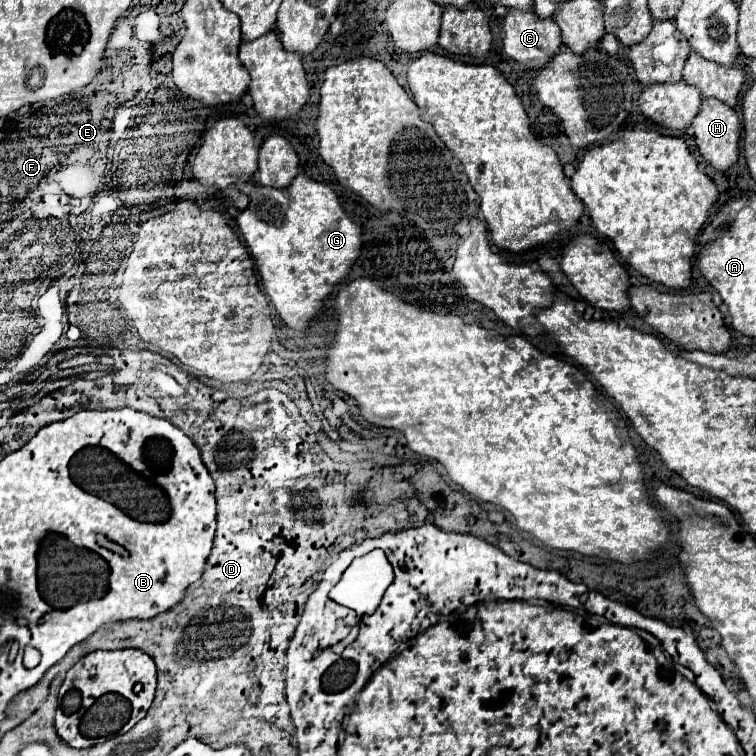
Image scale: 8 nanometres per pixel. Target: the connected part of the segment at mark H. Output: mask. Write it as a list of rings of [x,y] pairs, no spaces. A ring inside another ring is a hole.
[[[713,97],[703,99],[691,127],[701,155],[715,169],[723,171],[737,161],[741,123],[733,107]]]

